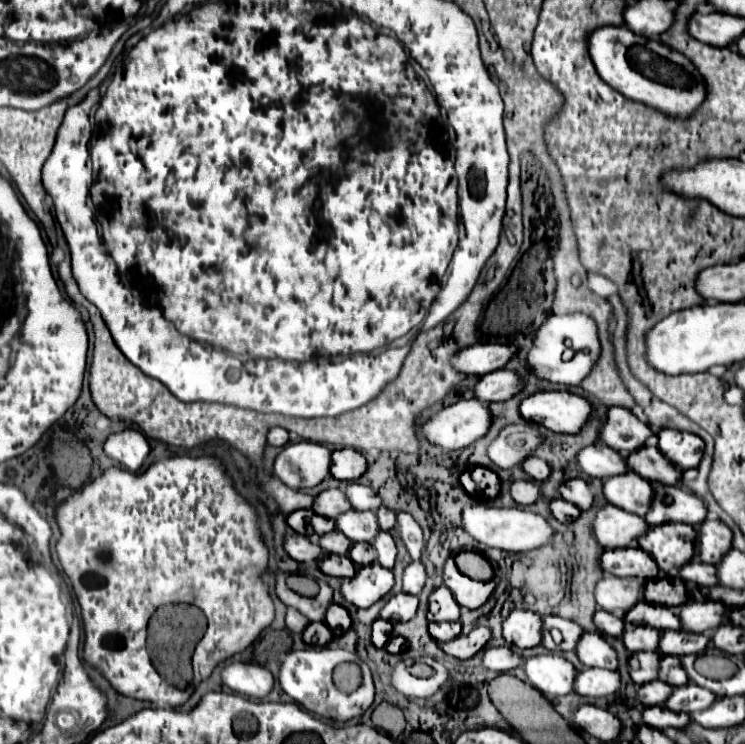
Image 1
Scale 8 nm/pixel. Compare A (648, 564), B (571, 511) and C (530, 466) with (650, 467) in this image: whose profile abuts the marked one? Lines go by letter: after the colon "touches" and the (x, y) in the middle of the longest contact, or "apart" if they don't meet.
A: apart
B: apart
C: apart

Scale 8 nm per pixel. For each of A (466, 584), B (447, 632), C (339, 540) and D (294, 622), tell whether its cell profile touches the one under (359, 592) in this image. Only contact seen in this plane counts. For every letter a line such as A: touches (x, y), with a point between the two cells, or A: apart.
A: apart
B: apart
C: apart
D: apart

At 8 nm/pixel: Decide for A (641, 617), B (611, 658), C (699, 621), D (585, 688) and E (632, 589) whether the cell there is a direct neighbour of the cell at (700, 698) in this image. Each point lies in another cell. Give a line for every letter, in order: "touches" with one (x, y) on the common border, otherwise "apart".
A: apart
B: apart
C: apart
D: apart
E: apart

